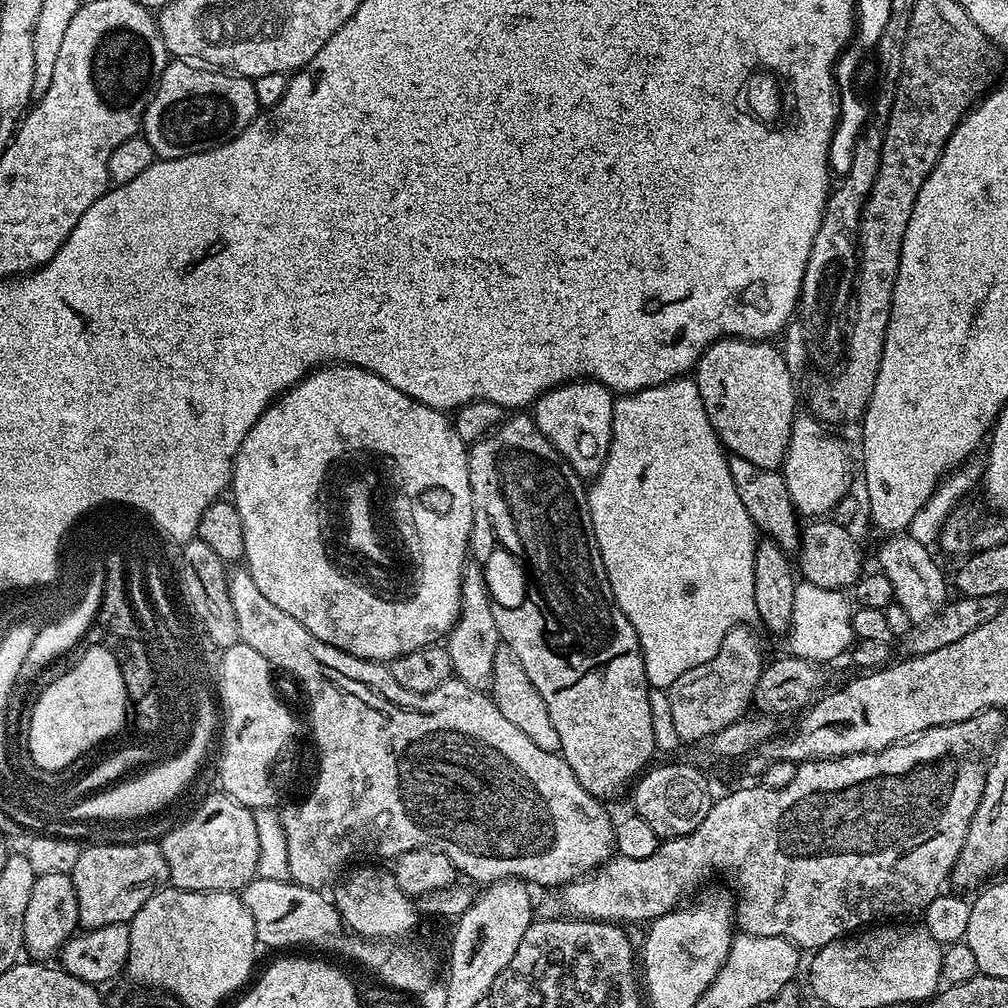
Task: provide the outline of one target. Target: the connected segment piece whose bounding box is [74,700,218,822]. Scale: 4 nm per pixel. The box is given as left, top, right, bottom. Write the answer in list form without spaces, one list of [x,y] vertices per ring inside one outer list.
[[[204,700],[200,704],[200,719],[201,725],[199,727],[199,738],[193,744],[188,745],[188,751],[180,756],[177,760],[172,760],[171,764],[164,764],[162,768],[156,768],[155,771],[145,769],[139,771],[136,777],[124,778],[111,786],[102,789],[98,792],[98,797],[94,800],[88,800],[86,804],[80,805],[75,810],[75,816],[80,819],[83,816],[93,816],[95,820],[114,820],[117,822],[133,822],[132,820],[139,821],[146,816],[154,816],[163,813],[164,809],[169,807],[173,802],[179,801],[185,795],[184,787],[191,785],[197,779],[198,773],[196,771],[200,768],[200,763],[204,760],[204,755],[208,752],[208,743],[212,740],[212,731],[217,731],[218,728],[218,704],[208,704],[208,700]]]

